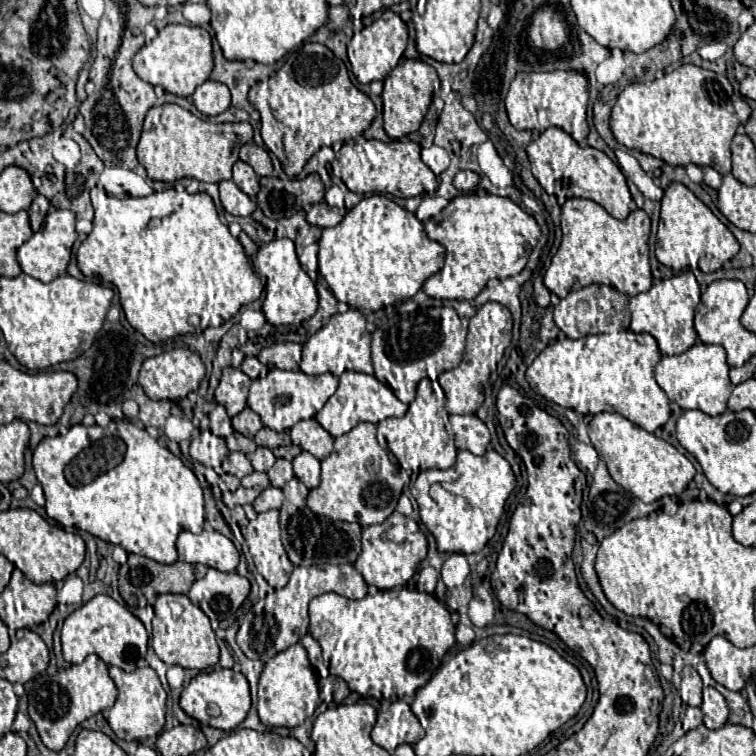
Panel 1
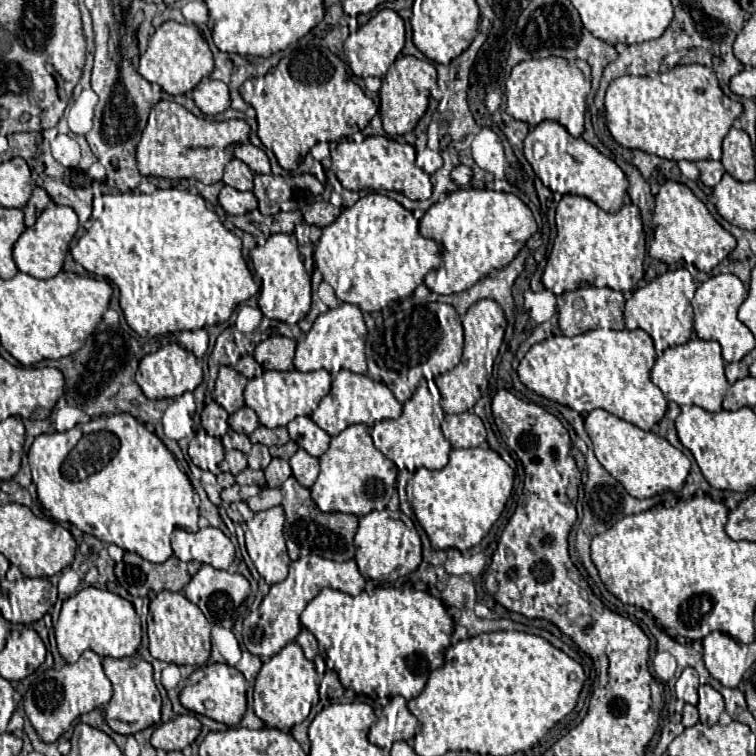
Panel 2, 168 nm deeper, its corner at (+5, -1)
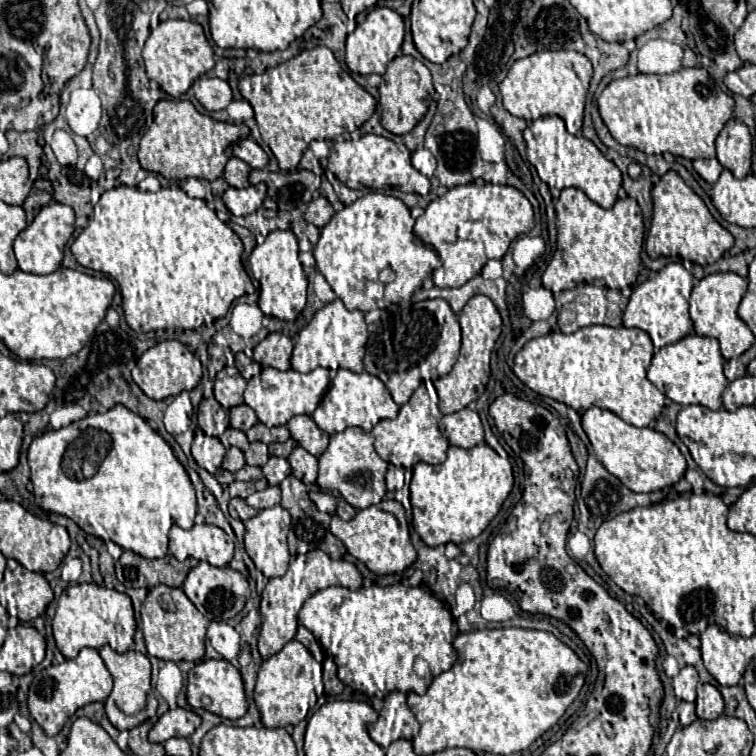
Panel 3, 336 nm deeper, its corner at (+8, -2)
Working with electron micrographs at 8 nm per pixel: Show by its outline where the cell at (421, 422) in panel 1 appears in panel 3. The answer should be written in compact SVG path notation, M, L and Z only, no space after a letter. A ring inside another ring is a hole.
M420 386L412 394L412 398L400 408L400 414L394 420L380 420L372 428L372 436L376 440L374 448L380 454L380 458L406 470L412 470L412 466L418 462L442 464L446 460L446 450L450 446L438 430L438 420L430 412L430 396L424 386Z

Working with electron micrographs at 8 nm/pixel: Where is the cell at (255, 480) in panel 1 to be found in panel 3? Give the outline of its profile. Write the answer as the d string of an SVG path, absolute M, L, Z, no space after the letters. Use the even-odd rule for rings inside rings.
M244 466L234 474L234 478L240 482L256 482L262 478L262 470L256 466Z

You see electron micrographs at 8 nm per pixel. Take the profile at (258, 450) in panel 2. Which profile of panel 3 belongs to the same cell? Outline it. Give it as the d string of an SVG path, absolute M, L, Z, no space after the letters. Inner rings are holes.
M252 442L244 456L248 466L264 466L268 462L268 448L264 442Z

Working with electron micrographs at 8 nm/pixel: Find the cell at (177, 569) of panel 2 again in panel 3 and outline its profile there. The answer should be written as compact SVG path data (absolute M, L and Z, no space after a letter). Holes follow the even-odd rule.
M124 552L115 564L115 574L126 588L152 588L158 584L180 588L191 570L186 561L178 562L174 556L146 560L134 552Z

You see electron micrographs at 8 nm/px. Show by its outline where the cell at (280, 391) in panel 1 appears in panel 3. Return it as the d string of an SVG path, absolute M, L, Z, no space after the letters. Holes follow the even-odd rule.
M264 368L258 376L248 380L248 386L244 390L244 402L256 412L262 424L274 428L286 424L296 414L312 414L318 402L324 398L328 384L330 378L328 378L328 370L324 368L316 368L308 374L300 374L296 370L280 372L276 368Z

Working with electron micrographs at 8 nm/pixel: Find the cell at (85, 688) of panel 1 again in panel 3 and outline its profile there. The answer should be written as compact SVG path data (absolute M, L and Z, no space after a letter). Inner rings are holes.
M84 648L72 660L64 660L62 664L52 664L46 670L34 674L28 692L28 710L30 716L40 724L46 736L56 736L66 720L82 706L92 702L102 702L112 692L112 676L104 666L98 650Z

